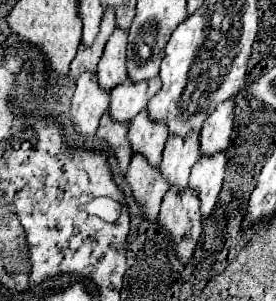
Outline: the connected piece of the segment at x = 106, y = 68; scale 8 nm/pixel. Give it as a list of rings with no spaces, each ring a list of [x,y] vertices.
[[[115,27],[111,39],[103,49],[103,57],[99,59],[99,67],[97,67],[99,85],[105,91],[111,91],[115,85],[127,79],[125,53],[127,53],[127,31],[119,31],[119,27]]]

